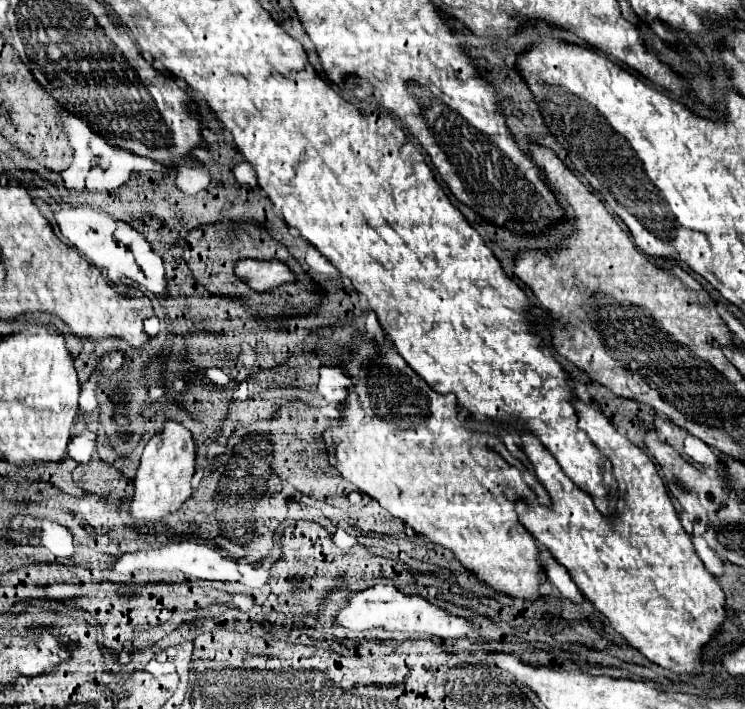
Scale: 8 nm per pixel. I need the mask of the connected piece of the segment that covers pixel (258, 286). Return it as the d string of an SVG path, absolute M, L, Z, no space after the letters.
M244 258L236 264L236 276L248 280L248 284L258 292L294 280L294 274L282 262L276 260L266 262L266 260L252 260L252 258Z

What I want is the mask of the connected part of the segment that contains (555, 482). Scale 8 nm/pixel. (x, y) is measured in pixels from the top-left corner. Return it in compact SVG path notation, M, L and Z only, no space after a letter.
M574 396L572 408L578 414L578 428L584 430L590 436L592 444L612 462L612 474L618 480L618 504L614 508L614 514L602 514L596 508L594 498L578 488L562 472L560 464L540 442L540 438L526 428L518 428L528 464L550 494L550 506L516 500L518 518L522 520L524 528L530 530L530 534L540 544L544 544L550 554L570 572L584 598L588 598L598 608L598 612L602 612L610 620L614 630L620 632L634 648L638 648L648 660L670 668L674 674L696 674L700 664L700 648L716 634L724 620L724 592L698 558L686 530L678 520L658 468L648 458L648 454L634 446L626 436L618 434L616 426L602 412L598 402L584 402Z

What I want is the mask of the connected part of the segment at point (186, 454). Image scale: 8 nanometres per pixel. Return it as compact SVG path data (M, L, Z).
M168 418L164 422L164 428L148 440L142 452L138 474L134 478L136 488L130 512L138 526L152 526L164 520L170 512L176 512L180 508L180 504L192 494L194 466L196 466L196 442L192 432L184 424Z

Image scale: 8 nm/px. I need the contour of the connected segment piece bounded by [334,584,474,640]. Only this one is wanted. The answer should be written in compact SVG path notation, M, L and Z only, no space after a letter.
M372 586L366 590L350 592L348 602L342 610L338 610L334 622L348 630L396 630L396 632L408 632L408 634L428 634L430 638L470 638L474 636L474 624L464 616L454 616L446 612L444 608L432 604L420 594L404 594L396 586Z

